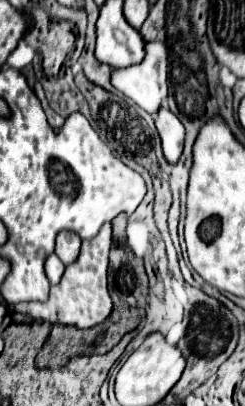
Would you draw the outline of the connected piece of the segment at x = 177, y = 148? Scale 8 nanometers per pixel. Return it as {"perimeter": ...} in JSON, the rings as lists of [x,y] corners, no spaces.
{"perimeter":[[[161,106],[161,110],[157,112],[157,118],[155,118],[155,126],[159,130],[159,136],[163,142],[163,154],[165,154],[167,162],[175,164],[181,156],[183,138],[185,138],[185,128],[183,128],[181,120],[175,118],[175,114],[169,108]]]}

